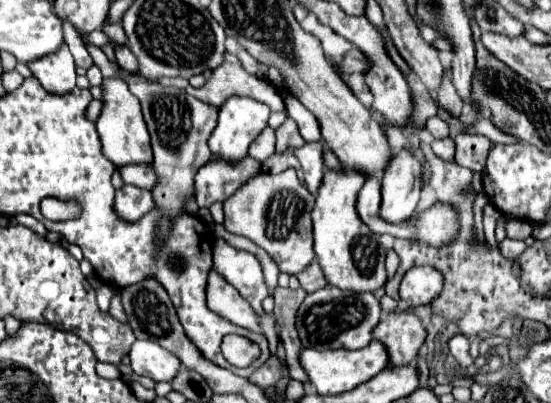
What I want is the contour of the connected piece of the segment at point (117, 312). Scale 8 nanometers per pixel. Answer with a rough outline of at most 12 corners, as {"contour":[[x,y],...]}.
{"contour":[[112,284],[115,294],[109,313],[120,322],[128,323],[122,307],[121,289]]}

